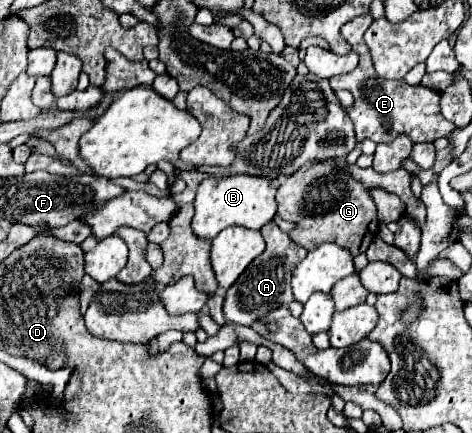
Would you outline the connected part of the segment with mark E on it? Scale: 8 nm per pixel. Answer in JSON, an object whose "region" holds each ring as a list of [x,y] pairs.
{"region":[[[360,16],[342,28],[342,36],[350,42],[352,50],[358,52],[360,62],[352,72],[330,78],[330,86],[334,90],[346,88],[354,94],[354,106],[348,110],[348,114],[350,114],[350,120],[354,122],[356,140],[362,142],[364,138],[370,138],[376,144],[380,144],[380,142],[388,142],[392,136],[398,136],[398,134],[406,134],[414,142],[434,142],[438,138],[446,138],[456,126],[452,126],[452,122],[448,122],[440,114],[440,92],[426,88],[422,84],[412,86],[404,80],[402,82],[384,80],[376,74],[372,66],[370,50],[362,38],[370,24],[372,24],[372,16]]]}

